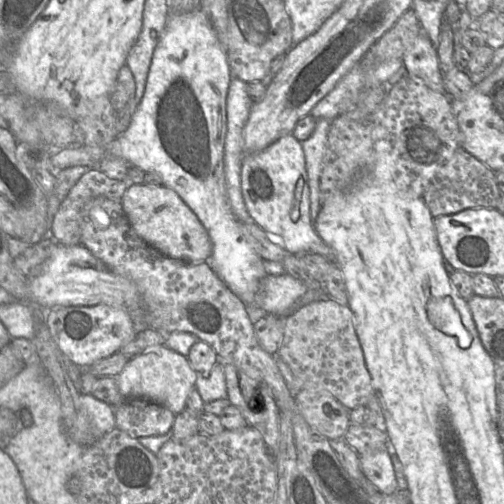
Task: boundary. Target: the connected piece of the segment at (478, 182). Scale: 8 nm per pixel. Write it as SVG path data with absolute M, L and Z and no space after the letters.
M456 149L450 160L441 166L423 193L423 200L433 217L449 215L469 208L497 208L501 192L495 172L465 151Z

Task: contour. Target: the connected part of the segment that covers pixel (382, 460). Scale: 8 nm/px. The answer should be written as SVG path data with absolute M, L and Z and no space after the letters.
M388 450L360 455L360 466L368 481L384 494L394 494L398 485Z

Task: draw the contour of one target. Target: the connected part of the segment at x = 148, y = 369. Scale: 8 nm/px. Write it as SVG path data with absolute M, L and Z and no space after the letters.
M164 345L155 346L133 356L116 376L118 387L125 399L142 398L168 408L175 415L184 410L187 398L197 380L198 373L191 367L188 358Z

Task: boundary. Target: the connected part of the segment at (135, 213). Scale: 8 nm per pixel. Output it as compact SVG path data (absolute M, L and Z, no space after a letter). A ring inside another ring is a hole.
M131 184L122 207L135 233L160 253L187 262L209 262L212 243L197 215L172 189L150 184Z

